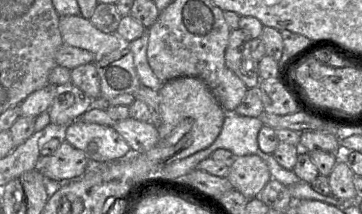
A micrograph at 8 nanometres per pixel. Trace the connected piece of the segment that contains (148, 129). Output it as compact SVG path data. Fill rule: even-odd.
M131 117L116 121L113 128L128 143L132 153L144 153L159 140L158 130L153 124Z

